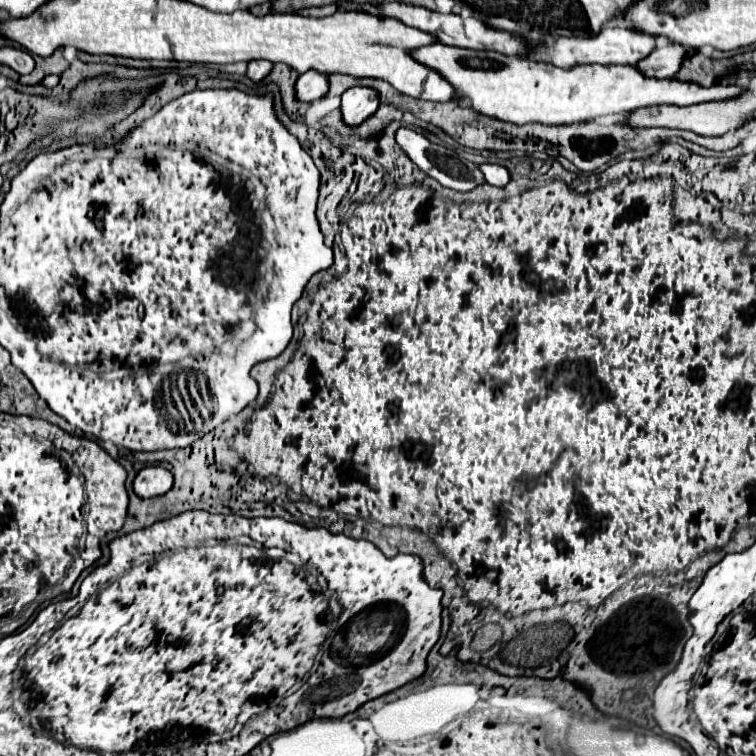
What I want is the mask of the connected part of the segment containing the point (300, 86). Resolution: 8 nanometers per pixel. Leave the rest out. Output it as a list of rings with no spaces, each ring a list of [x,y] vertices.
[[[315,69],[299,75],[297,85],[295,85],[299,101],[317,101],[327,95],[329,91],[329,75],[327,73],[317,73]]]

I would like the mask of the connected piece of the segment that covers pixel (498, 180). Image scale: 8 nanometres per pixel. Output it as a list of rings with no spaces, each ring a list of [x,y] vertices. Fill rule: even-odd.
[[[483,163],[479,165],[481,173],[485,175],[485,181],[491,183],[491,185],[497,185],[497,187],[503,187],[509,183],[509,171],[501,165],[495,165],[495,163]]]

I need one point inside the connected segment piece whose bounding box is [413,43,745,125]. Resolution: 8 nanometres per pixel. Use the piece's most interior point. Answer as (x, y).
(522, 91)

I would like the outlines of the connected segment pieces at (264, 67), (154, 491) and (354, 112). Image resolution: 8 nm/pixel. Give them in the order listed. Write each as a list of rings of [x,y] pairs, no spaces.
[[[257,59],[257,61],[249,61],[247,63],[247,77],[253,79],[253,81],[261,81],[273,67],[271,61],[265,61],[265,59]]]
[[[143,467],[133,481],[133,491],[143,499],[163,495],[171,487],[173,487],[173,473],[163,467]]]
[[[351,87],[341,97],[341,111],[347,125],[359,125],[379,107],[379,93],[371,87]]]

